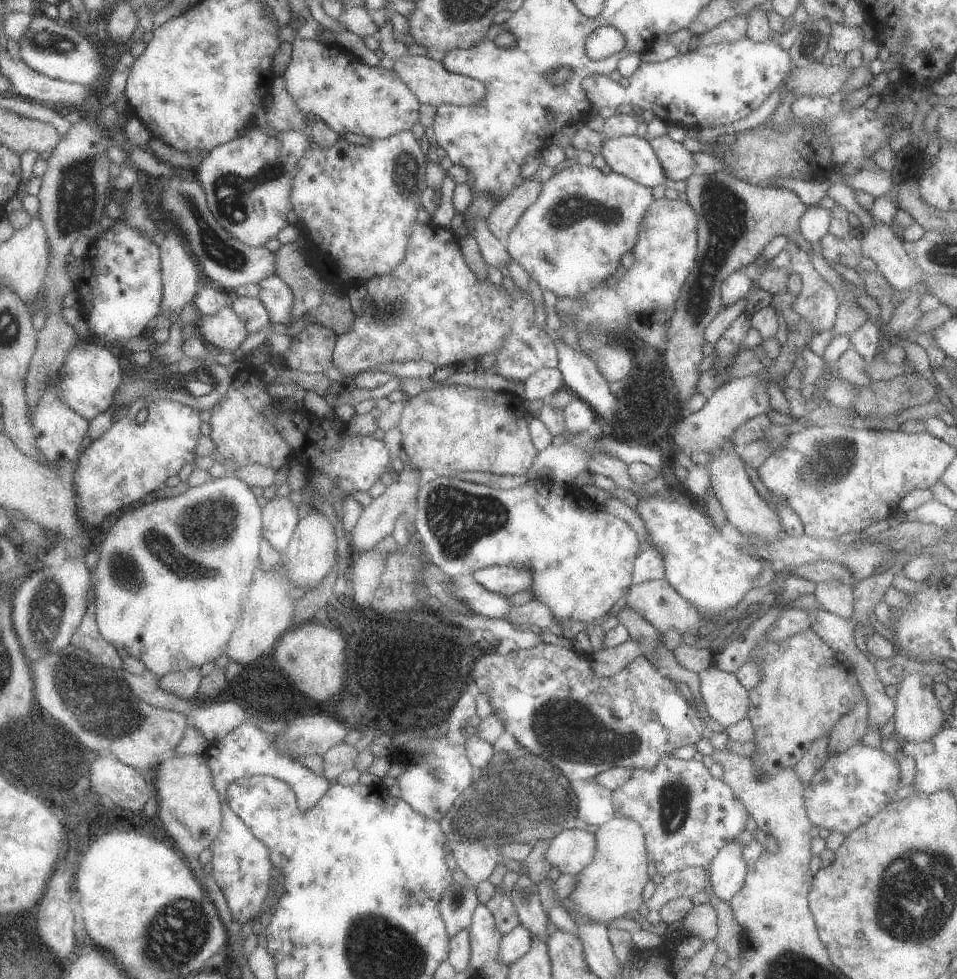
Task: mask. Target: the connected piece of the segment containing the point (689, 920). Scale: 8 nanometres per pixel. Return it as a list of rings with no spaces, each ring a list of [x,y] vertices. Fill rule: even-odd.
[[[710,903],[703,905],[689,905],[685,917],[681,920],[685,934],[699,936],[705,944],[714,942],[719,933],[716,911]]]

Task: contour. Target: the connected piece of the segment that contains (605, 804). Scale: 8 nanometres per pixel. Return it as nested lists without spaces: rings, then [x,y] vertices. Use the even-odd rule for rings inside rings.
[[[591,780],[579,783],[575,789],[577,817],[584,824],[602,826],[615,816],[612,791]]]

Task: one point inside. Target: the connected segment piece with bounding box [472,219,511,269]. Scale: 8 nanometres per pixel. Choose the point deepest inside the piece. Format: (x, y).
(494, 251)

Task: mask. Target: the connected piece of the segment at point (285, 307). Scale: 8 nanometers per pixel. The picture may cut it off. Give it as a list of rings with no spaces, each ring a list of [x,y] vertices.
[[[276,273],[262,278],[257,283],[260,286],[257,297],[268,311],[270,322],[290,326],[290,307],[293,301],[291,288],[282,282]]]

